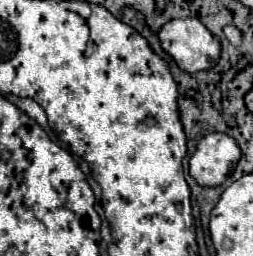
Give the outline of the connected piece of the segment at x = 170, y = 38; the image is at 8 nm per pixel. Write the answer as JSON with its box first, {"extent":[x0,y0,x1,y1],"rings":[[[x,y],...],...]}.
{"extent":[157,19,221,73],"rings":[[[173,19],[161,27],[157,37],[163,51],[187,73],[209,69],[219,59],[221,45],[199,19]]]}

